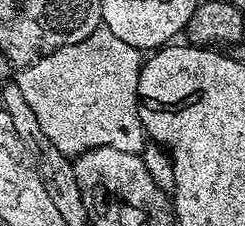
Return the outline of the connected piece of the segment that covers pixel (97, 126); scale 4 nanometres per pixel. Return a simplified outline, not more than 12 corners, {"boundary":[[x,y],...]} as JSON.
{"boundary":[[99,28],[19,69],[62,154],[141,154],[143,51]]}

